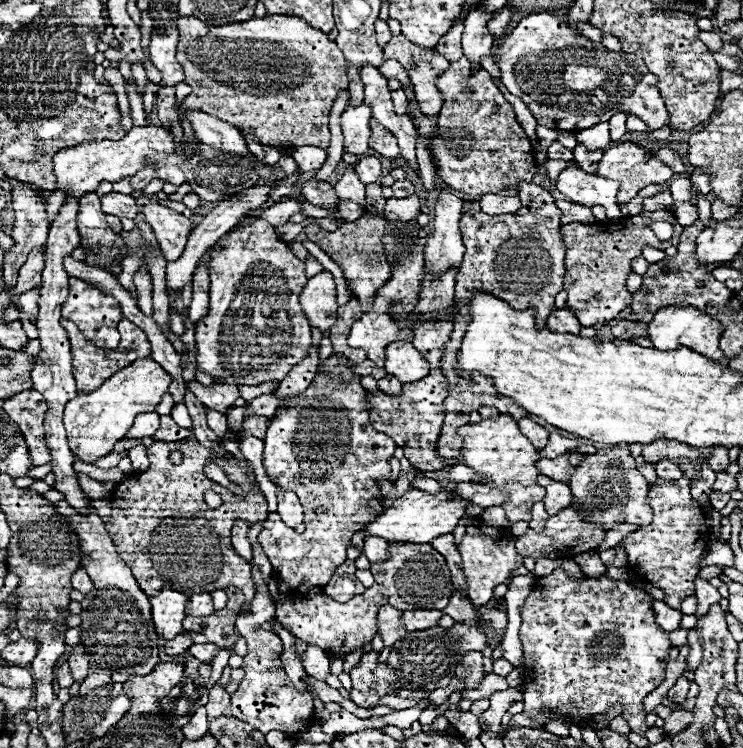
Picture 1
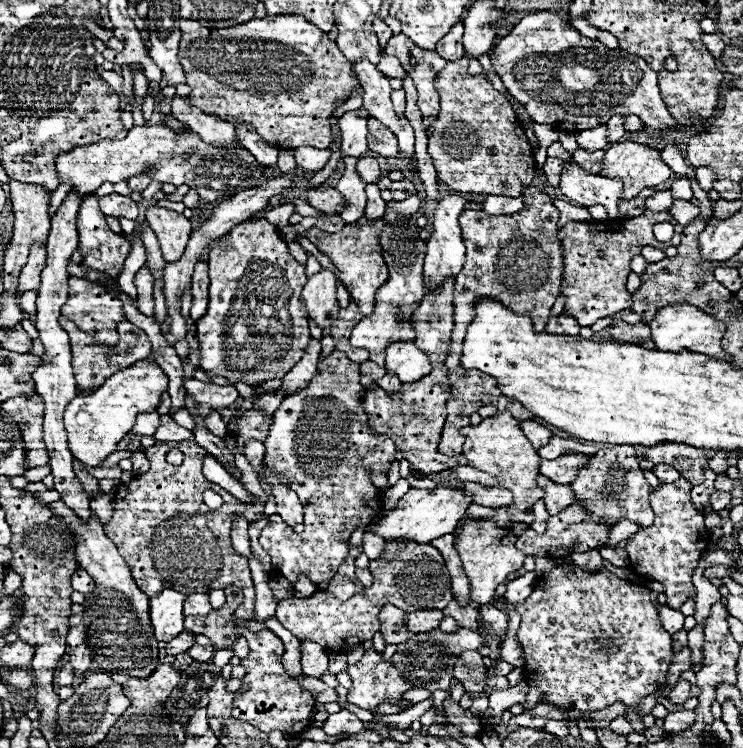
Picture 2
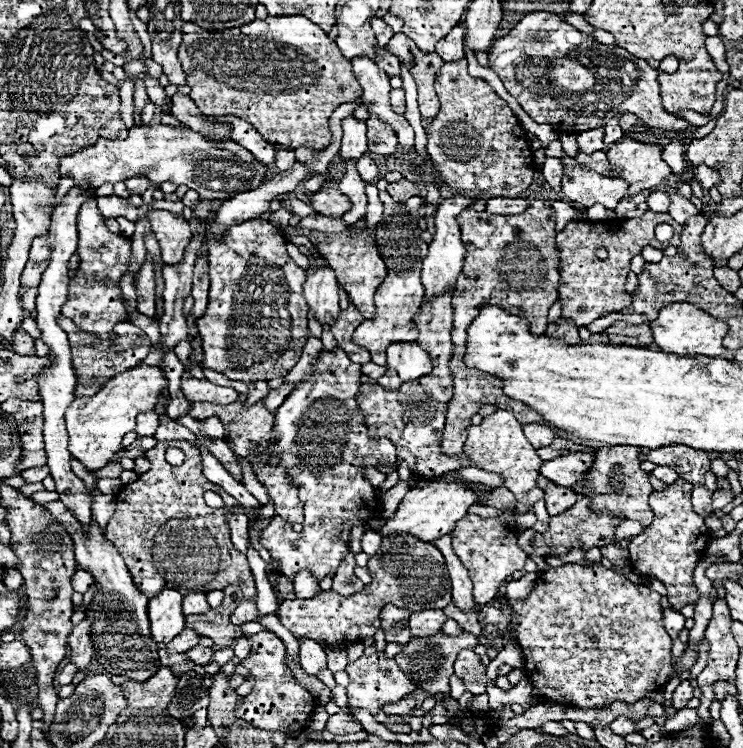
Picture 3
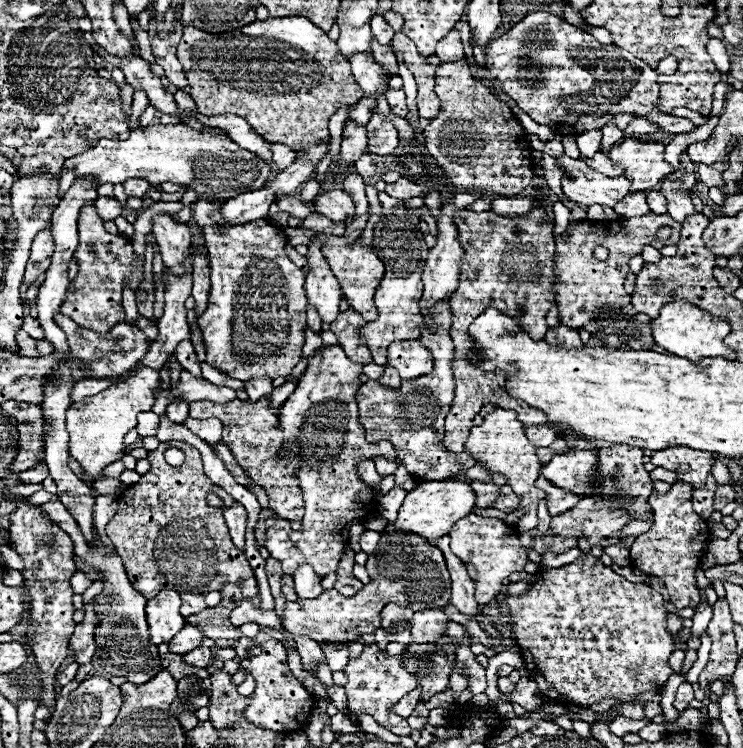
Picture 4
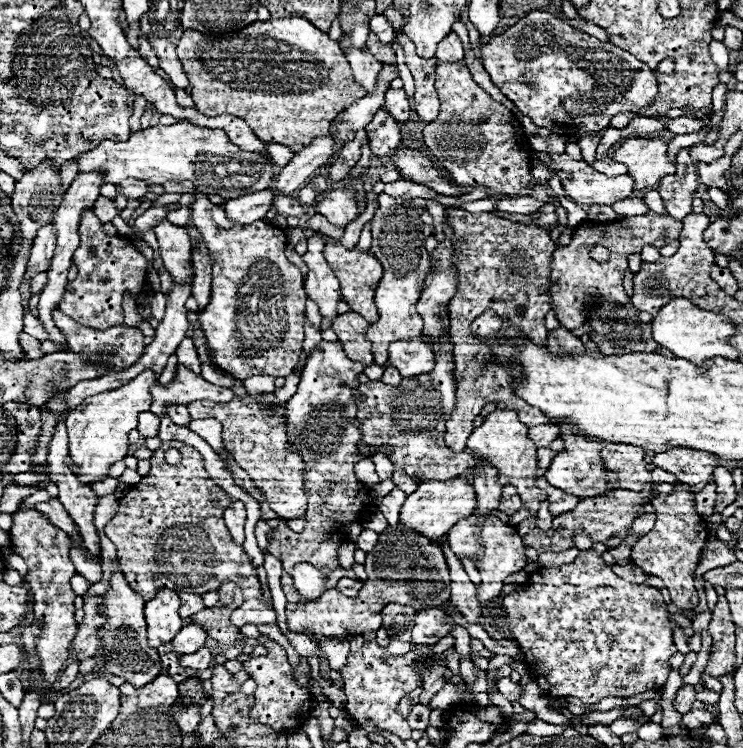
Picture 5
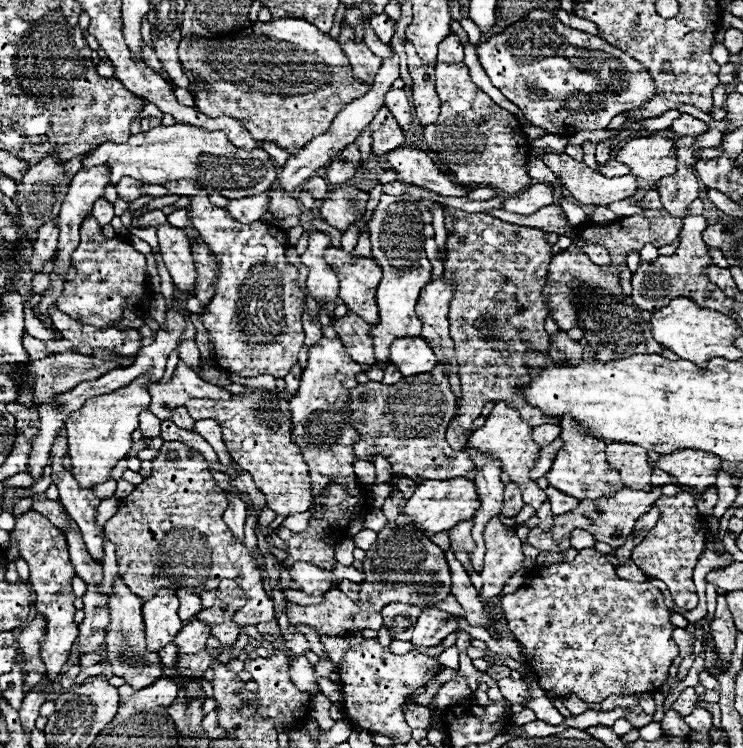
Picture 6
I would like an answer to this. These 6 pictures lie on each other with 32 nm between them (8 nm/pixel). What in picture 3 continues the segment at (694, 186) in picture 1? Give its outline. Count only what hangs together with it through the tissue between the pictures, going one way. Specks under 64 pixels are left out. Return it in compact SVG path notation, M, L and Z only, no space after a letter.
M696 166L694 174L696 174L696 180L702 184L702 188L712 188L714 184L718 184L718 172L714 168Z

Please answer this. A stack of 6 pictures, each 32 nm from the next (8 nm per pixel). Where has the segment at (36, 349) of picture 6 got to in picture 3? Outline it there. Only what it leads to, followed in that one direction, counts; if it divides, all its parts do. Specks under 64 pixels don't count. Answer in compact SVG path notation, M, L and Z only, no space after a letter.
M16 328L16 332L12 334L12 342L4 342L2 346L12 352L24 352L24 356L34 354L34 340L22 328Z

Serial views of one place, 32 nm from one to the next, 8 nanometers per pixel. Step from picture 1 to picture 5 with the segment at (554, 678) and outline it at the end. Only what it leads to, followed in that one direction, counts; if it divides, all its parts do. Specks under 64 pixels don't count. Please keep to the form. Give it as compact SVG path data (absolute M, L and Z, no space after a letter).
M582 550L580 556L572 562L572 564L564 564L564 566L558 566L558 568L538 568L534 574L530 574L530 580L528 580L528 586L524 592L518 592L518 594L508 594L504 596L504 608L506 608L506 614L508 614L508 620L510 620L510 632L514 634L522 654L524 654L524 664L530 672L536 674L536 682L538 686L544 690L546 696L550 698L578 698L582 700L586 706L590 704L598 704L600 700L604 700L606 696L618 696L618 698L630 698L630 696L636 696L640 692L646 692L646 690L658 690L664 686L668 674L670 674L670 664L668 664L668 658L672 654L676 654L676 646L672 642L672 630L670 630L670 620L668 620L668 610L666 610L666 604L662 600L662 594L648 586L648 584L632 584L632 582L626 582L624 578L616 576L612 572L612 568L608 564L604 564L602 556L594 554L594 550Z

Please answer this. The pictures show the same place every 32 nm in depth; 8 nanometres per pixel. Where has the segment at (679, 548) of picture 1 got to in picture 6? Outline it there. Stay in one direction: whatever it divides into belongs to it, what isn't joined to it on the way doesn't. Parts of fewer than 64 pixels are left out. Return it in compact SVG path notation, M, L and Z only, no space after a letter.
M680 486L678 490L680 492L676 496L660 496L656 500L654 506L660 510L660 518L656 526L644 536L644 540L632 550L632 560L646 576L666 582L676 606L692 610L698 606L698 594L692 582L692 572L700 560L700 554L706 548L706 530L702 518L698 516L698 510L688 508L690 494L686 492L686 486Z

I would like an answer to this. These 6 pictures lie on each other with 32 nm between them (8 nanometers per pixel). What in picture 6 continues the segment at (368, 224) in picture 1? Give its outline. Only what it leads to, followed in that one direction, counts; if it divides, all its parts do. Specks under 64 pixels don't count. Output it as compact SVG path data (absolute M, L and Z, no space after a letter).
M328 246L324 250L324 258L340 280L338 296L348 306L348 310L356 312L368 324L376 324L378 308L374 294L382 278L382 268L376 264L376 260L354 256L340 246Z

